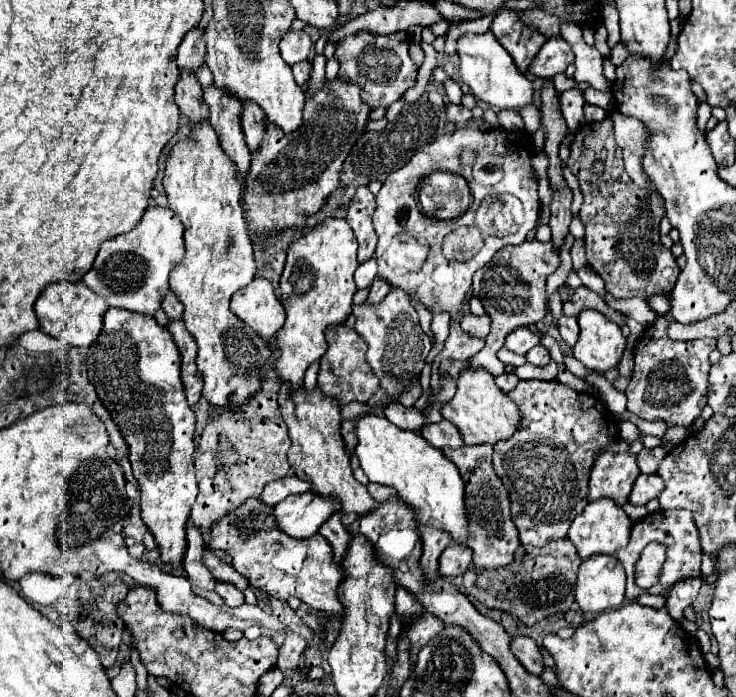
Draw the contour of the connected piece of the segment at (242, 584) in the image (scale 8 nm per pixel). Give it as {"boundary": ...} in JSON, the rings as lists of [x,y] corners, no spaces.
{"boundary":[[[210,549],[204,551],[204,565],[208,565],[208,569],[212,571],[212,575],[218,579],[218,581],[226,581],[226,583],[232,583],[236,585],[236,589],[244,591],[248,587],[248,579],[244,575],[240,575],[232,565],[224,563],[222,559],[214,557],[214,553]]]}

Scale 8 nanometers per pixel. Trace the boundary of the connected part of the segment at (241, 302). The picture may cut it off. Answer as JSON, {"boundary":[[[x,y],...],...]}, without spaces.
{"boundary":[[[256,277],[248,287],[236,293],[230,305],[242,321],[266,339],[270,339],[284,325],[284,305],[274,295],[272,283],[262,277]]]}

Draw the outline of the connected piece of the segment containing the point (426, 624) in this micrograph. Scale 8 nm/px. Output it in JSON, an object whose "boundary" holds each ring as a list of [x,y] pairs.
{"boundary":[[[424,613],[424,617],[420,617],[420,621],[416,621],[416,625],[412,625],[412,629],[408,629],[408,637],[412,637],[412,663],[416,661],[416,653],[420,651],[420,645],[424,645],[424,643],[428,643],[428,639],[436,637],[436,633],[440,633],[442,625],[444,623],[438,617]]]}

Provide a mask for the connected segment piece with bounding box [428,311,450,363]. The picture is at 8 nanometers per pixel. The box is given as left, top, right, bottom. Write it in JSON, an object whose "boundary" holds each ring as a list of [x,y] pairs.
{"boundary":[[[432,313],[432,323],[430,323],[430,329],[432,333],[436,335],[436,343],[428,355],[428,363],[432,363],[432,359],[440,353],[440,349],[444,347],[444,341],[448,337],[448,321],[450,321],[450,315],[448,313]]]}

